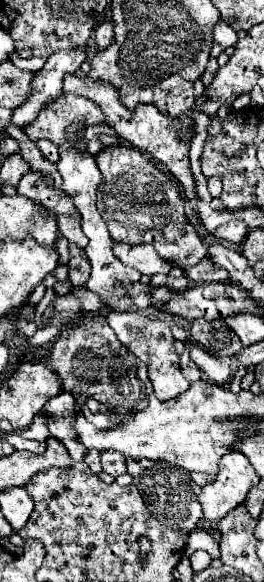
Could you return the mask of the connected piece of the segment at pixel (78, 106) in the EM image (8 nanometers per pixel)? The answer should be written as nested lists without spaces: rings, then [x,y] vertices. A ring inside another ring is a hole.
[[[65,93],[65,97],[61,95],[57,101],[51,101],[33,123],[23,127],[23,131],[31,141],[49,139],[59,145],[67,137],[67,127],[77,117],[85,121],[85,127],[105,123],[105,119],[101,117],[101,109],[93,105],[93,101]]]

